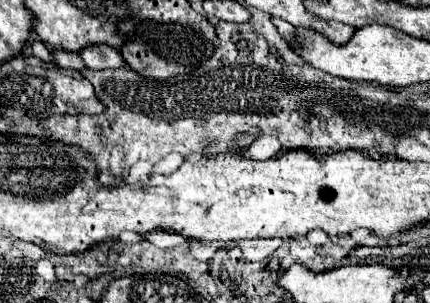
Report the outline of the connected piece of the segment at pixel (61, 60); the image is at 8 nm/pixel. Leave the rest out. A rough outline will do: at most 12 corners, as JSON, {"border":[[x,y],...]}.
{"border":[[50,50],[52,62],[60,68],[86,68],[74,52]]}

